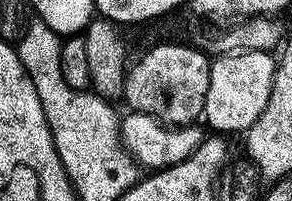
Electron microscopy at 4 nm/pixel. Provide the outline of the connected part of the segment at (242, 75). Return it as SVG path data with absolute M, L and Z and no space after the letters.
M239 50L237 53L219 54L210 64L210 76L208 77L208 91L204 106L204 123L207 128L218 131L214 133L226 133L222 131L238 131L244 133L264 113L264 105L268 105L268 97L272 93L272 81L274 80L274 68L276 59L269 51Z

